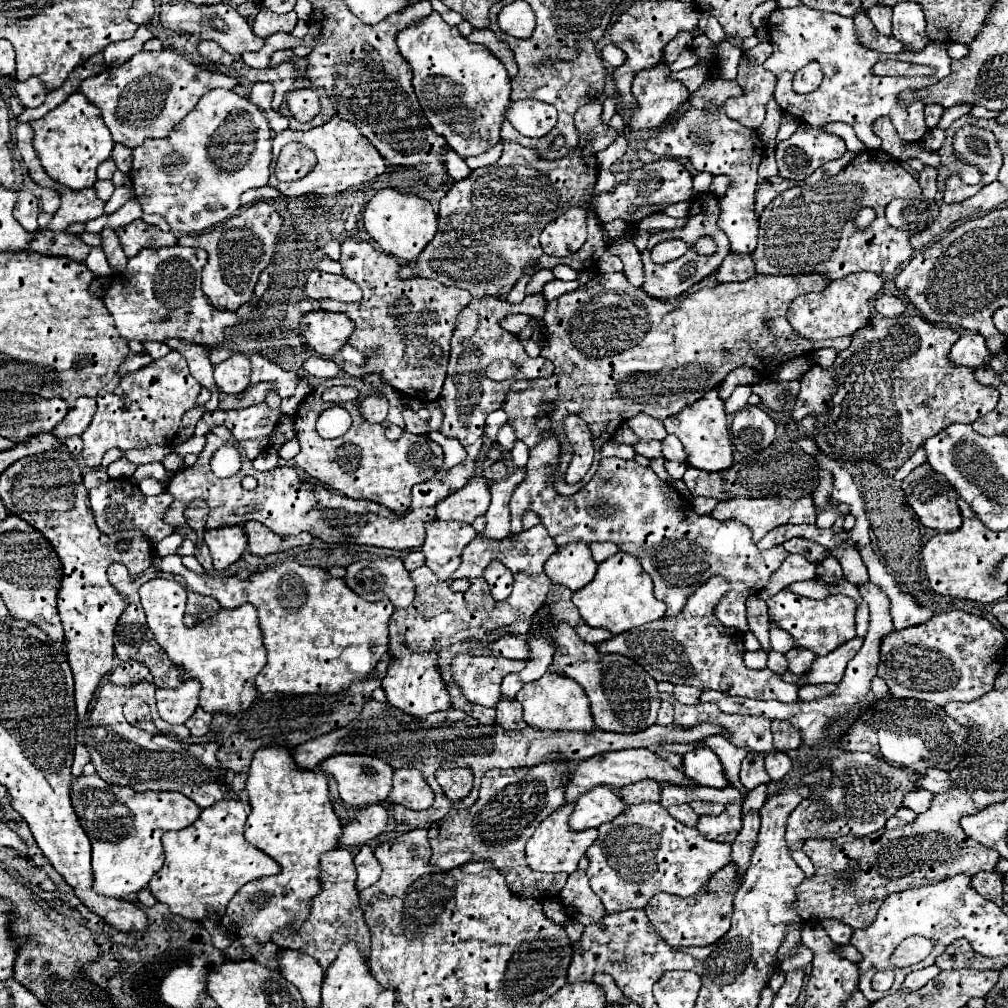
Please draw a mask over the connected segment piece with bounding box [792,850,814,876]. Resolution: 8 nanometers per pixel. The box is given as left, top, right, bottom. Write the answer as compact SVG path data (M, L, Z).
M792 850L792 858L794 858L794 862L804 870L806 876L812 876L812 874L814 874L814 866L812 866L810 858L808 858L802 850Z

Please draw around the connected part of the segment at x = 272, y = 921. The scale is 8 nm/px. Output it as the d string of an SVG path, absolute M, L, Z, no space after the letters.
M258 750L254 754L254 760L250 764L246 790L250 796L252 812L244 826L244 838L272 856L280 864L280 872L276 876L266 876L248 882L234 894L234 898L228 902L228 908L222 918L222 926L232 936L252 936L258 944L266 944L272 940L274 932L280 930L300 930L300 926L306 922L310 914L312 898L322 890L320 882L320 858L322 854L338 848L342 826L338 816L334 814L334 808L328 800L328 778L320 770L298 770L294 766L294 760L290 758L290 750Z

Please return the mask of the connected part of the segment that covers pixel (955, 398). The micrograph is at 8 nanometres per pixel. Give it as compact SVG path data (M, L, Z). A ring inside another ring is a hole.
M902 314L898 318L872 318L868 322L868 326L860 328L854 336L852 336L852 344L838 352L834 364L830 368L822 368L820 364L812 362L810 364L810 370L802 376L800 384L800 394L796 398L796 404L794 404L794 410L792 410L792 420L794 422L800 422L804 420L806 416L814 416L816 418L816 430L814 430L814 442L818 444L820 452L826 454L828 458L836 460L836 462L874 462L882 468L900 468L920 446L922 442L926 442L930 436L938 434L940 430L948 428L950 424L956 424L956 422L964 422L964 424L970 424L974 422L976 418L984 416L986 412L994 410L996 402L998 402L998 390L994 390L994 386L984 386L980 384L976 378L974 378L974 368L970 366L956 366L950 362L948 354L950 354L950 348L954 346L954 342L960 338L960 334L956 330L952 330L950 326L940 326L936 322L928 322L926 318L918 316L918 314Z

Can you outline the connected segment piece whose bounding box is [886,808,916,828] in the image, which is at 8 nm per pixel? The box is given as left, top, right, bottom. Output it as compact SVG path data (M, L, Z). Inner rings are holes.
M902 808L902 810L898 810L892 818L888 818L886 828L894 828L894 826L898 826L898 824L906 824L906 822L910 822L910 820L914 820L914 818L916 818L916 814L914 814L910 808Z

